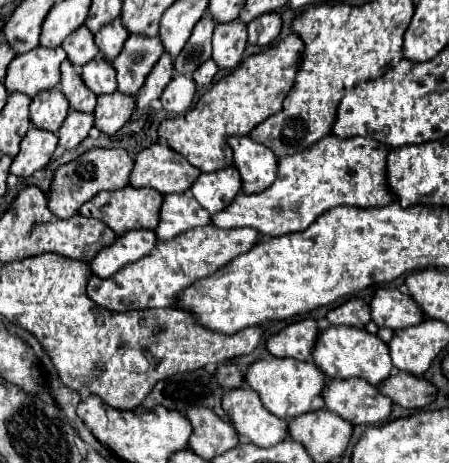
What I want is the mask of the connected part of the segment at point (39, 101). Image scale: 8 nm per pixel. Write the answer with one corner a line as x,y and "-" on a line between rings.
59,88
37,94
31,102
31,122
35,128
57,132
69,114
69,102

